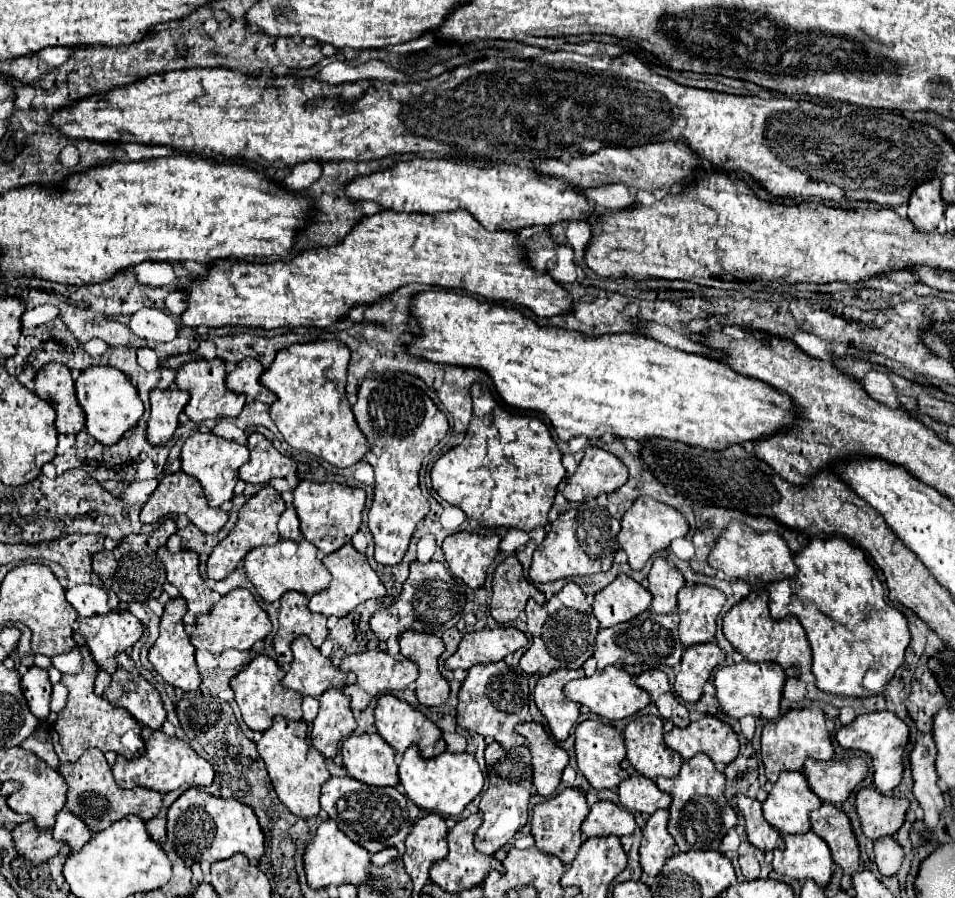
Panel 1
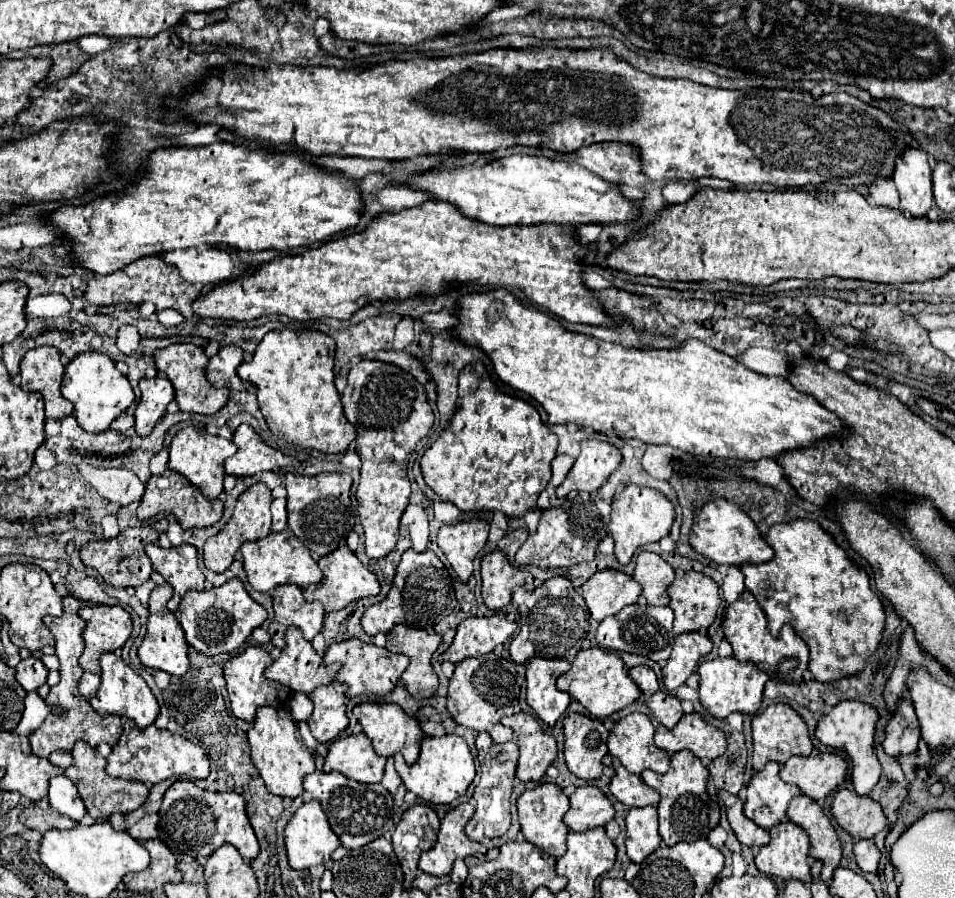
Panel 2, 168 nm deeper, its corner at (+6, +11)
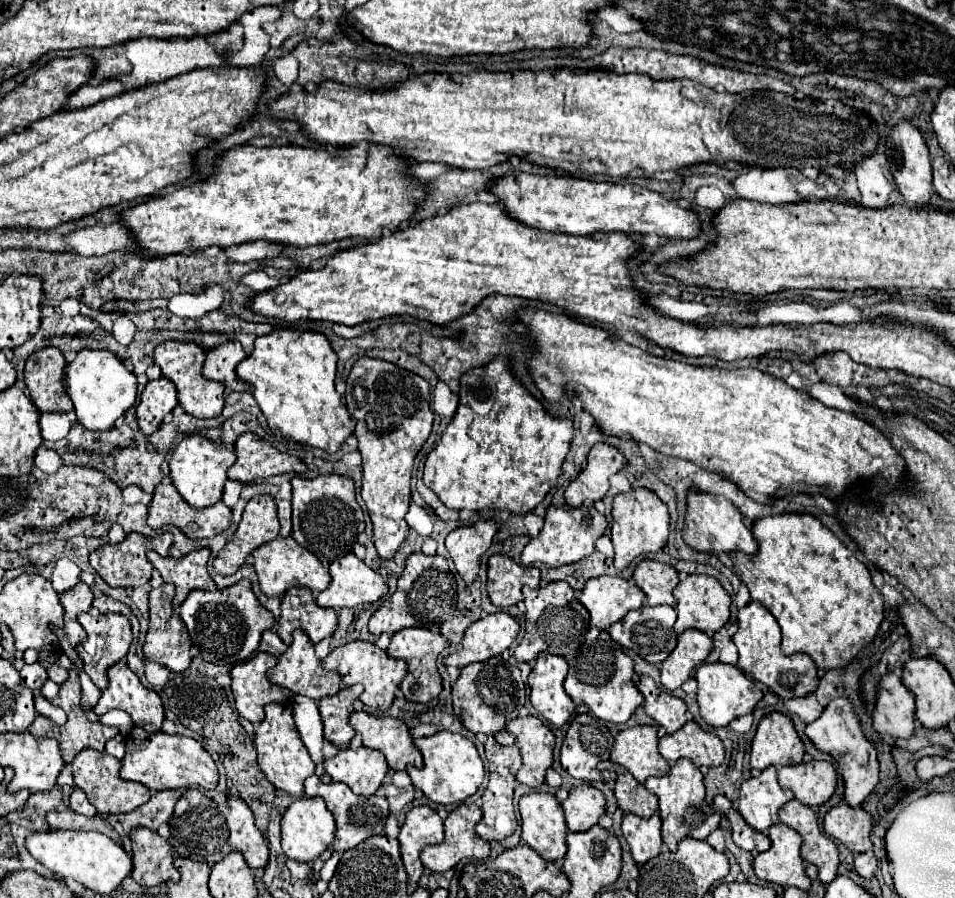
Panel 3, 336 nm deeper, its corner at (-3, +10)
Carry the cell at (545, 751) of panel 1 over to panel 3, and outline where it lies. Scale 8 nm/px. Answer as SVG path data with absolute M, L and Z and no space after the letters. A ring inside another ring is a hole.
M529 715L525 719L517 717L509 721L507 731L515 735L515 743L519 745L523 765L517 771L517 781L537 789L545 781L545 771L553 763L553 747L555 747L555 735L547 725L543 725L541 719Z

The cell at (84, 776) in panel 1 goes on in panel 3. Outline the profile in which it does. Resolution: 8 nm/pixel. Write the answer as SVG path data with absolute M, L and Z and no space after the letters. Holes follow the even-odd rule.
M83 749L75 759L73 759L73 779L75 785L85 791L89 803L93 803L93 807L97 809L99 815L105 813L129 813L137 807L141 807L143 803L149 801L151 791L141 785L141 783L133 783L133 781L123 781L119 777L119 769L121 769L121 761L107 755L107 753L99 753L93 749Z

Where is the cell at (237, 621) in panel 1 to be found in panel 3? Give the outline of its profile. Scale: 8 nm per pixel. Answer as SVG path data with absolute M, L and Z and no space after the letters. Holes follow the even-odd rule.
M239 581L227 589L191 591L179 609L193 647L197 647L205 661L215 665L237 665L245 661L259 647L261 633L275 625L273 615L253 595L249 581Z

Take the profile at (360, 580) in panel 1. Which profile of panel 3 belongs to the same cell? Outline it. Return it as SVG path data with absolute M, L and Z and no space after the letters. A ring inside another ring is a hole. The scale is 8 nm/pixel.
M353 553L331 563L331 585L317 595L321 607L335 611L361 603L375 603L387 593L387 583Z

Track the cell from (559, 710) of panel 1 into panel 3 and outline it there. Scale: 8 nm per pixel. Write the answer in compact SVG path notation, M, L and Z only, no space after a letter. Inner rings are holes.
M541 653L535 659L535 667L529 673L531 687L531 705L537 713L555 727L561 727L569 721L575 711L573 699L563 689L567 677L567 661L559 655Z

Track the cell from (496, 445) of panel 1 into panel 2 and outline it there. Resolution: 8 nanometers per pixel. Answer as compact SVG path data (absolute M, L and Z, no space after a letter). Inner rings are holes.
M464 368L458 380L460 398L452 424L440 434L440 438L424 452L420 460L426 484L438 494L440 500L452 502L462 510L498 510L506 516L524 516L526 512L536 510L538 497L552 478L550 462L556 456L556 434L542 424L540 414L534 406L516 396L500 392L482 374L476 376L474 372Z

